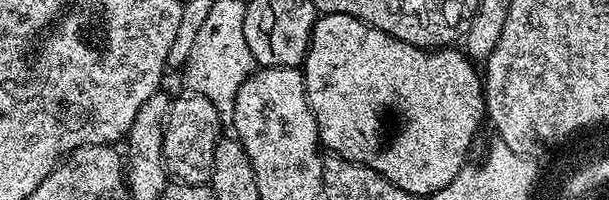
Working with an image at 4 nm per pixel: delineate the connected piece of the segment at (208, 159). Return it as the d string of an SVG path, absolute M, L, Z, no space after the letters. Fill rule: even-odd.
M190 91L189 96L176 97L169 111L169 120L165 123L163 138L163 158L170 177L182 184L209 184L213 179L213 163L215 162L215 146L222 139L223 121L198 92Z

